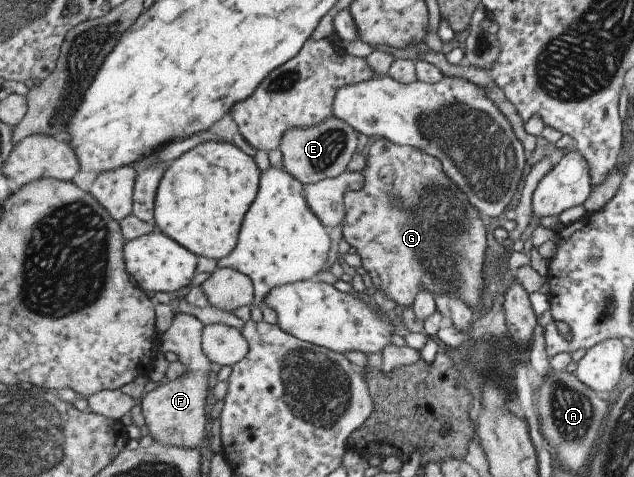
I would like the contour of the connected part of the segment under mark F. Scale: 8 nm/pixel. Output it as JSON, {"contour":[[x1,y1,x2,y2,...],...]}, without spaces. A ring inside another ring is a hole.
{"contour":[[177,313,169,329,159,336,159,349,162,352,171,351,177,361,185,367,185,373,175,381,164,380,159,385,143,394,139,402,144,425,154,444,170,445,171,447,185,447,196,449,208,437,205,431,208,417,204,407,206,395,209,391,207,381,211,361,205,357,200,345,200,335,203,324,189,314]]}

